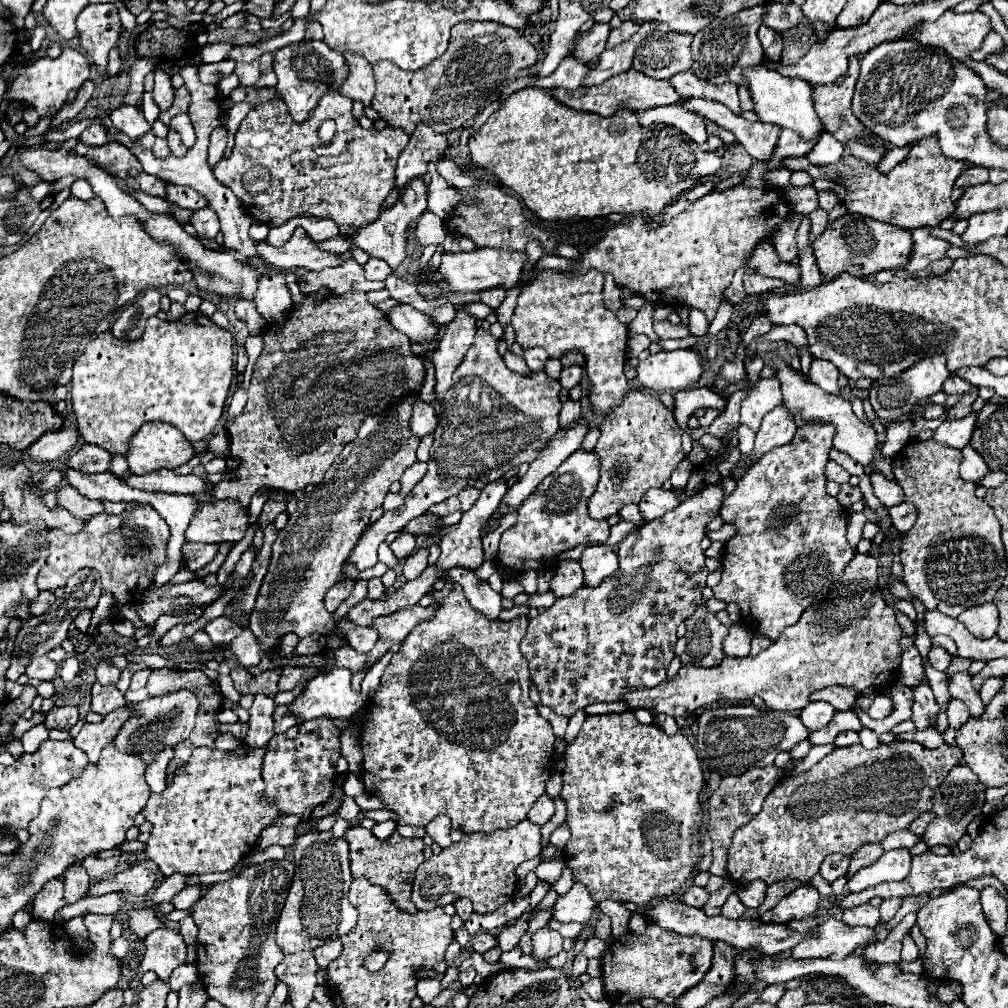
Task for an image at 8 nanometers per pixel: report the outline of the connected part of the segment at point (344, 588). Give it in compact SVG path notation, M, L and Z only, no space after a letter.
M344 578L344 580L338 582L336 586L332 586L332 588L328 590L328 596L326 596L326 608L328 608L330 612L336 612L338 606L350 596L352 588L354 588L354 582L348 580L348 578Z

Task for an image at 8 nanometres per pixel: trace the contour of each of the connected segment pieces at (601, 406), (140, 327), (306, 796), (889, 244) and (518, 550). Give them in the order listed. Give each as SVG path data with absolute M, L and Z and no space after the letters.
M542 270L532 284L524 286L512 316L516 342L528 348L544 348L552 358L560 358L566 350L580 350L586 356L586 372L590 378L590 400L594 410L608 416L622 404L628 390L624 376L626 338L628 328L618 322L616 314L604 308L602 302L604 276L598 270L586 274L568 274L556 270Z
M146 290L132 304L124 308L120 318L112 324L112 334L120 340L136 340L144 332L144 324L148 318L160 312L160 290Z
M314 718L292 726L286 734L276 734L268 742L262 776L266 782L264 796L276 800L284 814L304 814L306 808L326 802L334 786L334 764L340 754L340 730L326 718Z
M844 214L842 218L828 222L826 230L812 242L816 262L820 266L822 276L828 280L848 272L858 278L868 278L880 270L898 270L902 268L912 250L912 236L910 230L884 224L860 214Z
M584 448L570 454L554 474L546 476L540 486L518 508L518 524L502 534L498 548L498 564L512 572L548 570L564 550L578 544L604 544L610 536L606 520L592 520L588 516L588 500L596 492L600 472L600 456Z

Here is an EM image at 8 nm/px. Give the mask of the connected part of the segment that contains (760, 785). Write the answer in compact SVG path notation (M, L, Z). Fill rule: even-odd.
M774 764L770 766L764 766L764 768L750 768L748 772L740 774L740 776L726 776L722 778L720 786L712 792L708 804L710 804L710 812L708 812L708 834L714 842L714 848L712 848L712 856L714 856L714 862L712 862L712 868L710 868L710 874L718 874L718 876L726 876L726 852L728 852L728 846L732 842L732 834L734 830L738 830L740 826L748 824L762 808L762 802L764 798L772 792L772 788L784 778L784 770L776 768Z

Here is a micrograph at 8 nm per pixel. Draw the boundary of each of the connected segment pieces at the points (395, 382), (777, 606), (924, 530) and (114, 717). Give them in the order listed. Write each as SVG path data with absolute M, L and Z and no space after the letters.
M346 292L344 296L328 294L320 304L312 304L310 296L304 296L284 324L266 324L262 342L264 350L254 366L248 404L242 414L232 421L226 420L224 426L230 434L232 458L240 458L240 464L232 478L214 484L210 496L210 502L236 500L244 510L248 510L250 498L258 490L296 492L308 484L320 484L332 460L356 436L364 416L386 410L408 392L420 392L426 376L422 360L412 356L408 336L392 328L384 312L366 302L366 294L360 292Z
M808 422L798 428L794 440L780 448L768 450L748 472L738 480L734 494L730 494L720 510L724 522L738 528L738 534L730 538L724 546L722 580L714 586L714 598L724 602L734 602L740 606L742 624L746 624L752 634L764 634L776 640L784 628L798 622L802 612L826 598L834 584L840 580L842 570L854 558L854 552L846 540L846 510L840 502L826 494L824 468L828 464L828 452L836 428L832 424Z
M910 440L892 460L894 478L904 490L904 502L912 504L918 512L914 528L904 534L900 544L902 582L906 588L926 606L926 610L938 610L950 618L958 618L966 608L992 602L1006 576L1000 522L992 508L974 496L976 486L960 478L960 450L936 444L934 440Z
M124 706L104 716L100 724L84 724L80 734L74 738L76 748L86 752L90 762L96 762L102 748L118 734L118 728L124 724L124 720L128 720L128 716L132 716L132 712L128 712L128 706Z

